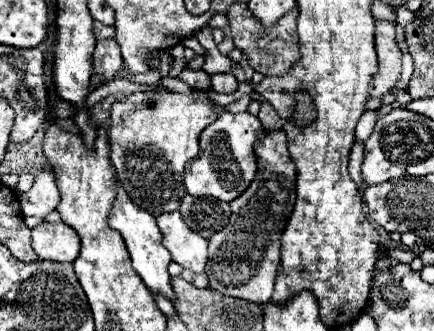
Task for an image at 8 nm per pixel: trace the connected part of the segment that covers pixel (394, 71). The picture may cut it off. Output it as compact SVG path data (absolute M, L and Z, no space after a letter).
M376 20L376 52L378 52L378 72L372 76L370 96L382 98L400 80L402 52L396 46L394 24Z

